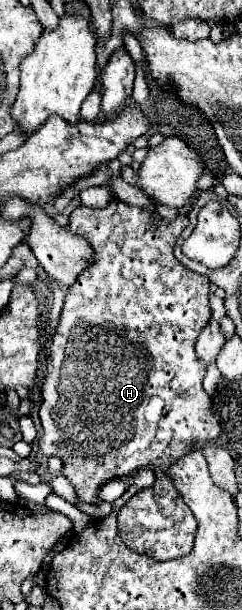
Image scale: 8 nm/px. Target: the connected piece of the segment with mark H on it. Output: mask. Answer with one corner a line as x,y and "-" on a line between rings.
110,200
110,204
106,208
86,208
86,206
78,206
72,214
70,214
70,224
68,228
80,236
84,236
90,246
92,246
92,260
90,266
76,278
76,282
68,288
66,292
66,302
60,314
60,322
56,328
56,334
52,338
52,346
48,350
48,372
42,384
42,406
40,406
40,420
42,420
42,436
38,440
40,452
50,458
50,456
58,456
62,460
62,474
74,484
76,494
82,502
86,504
98,504
98,486
106,484
108,480
114,478
124,478
128,474
132,474
134,470
146,468
150,466
156,472
156,478
160,482
168,482
170,480
170,466
186,456
194,446
198,444
206,444
210,440
214,440
220,434
220,424
216,418
212,418
212,400
208,398
208,394
202,390
202,378
206,374
206,366
198,362
198,356
194,352
194,344
198,334
202,332
202,328
210,322
210,304
208,304
208,286
210,286
210,278
208,276
200,276
194,274
192,270
188,270
186,266
182,266
176,258
174,258
174,246
178,236
182,234
182,230
188,226
188,218
186,216
178,216
174,222
162,222
156,230
152,228
152,212
136,208
136,206
128,206
120,200

